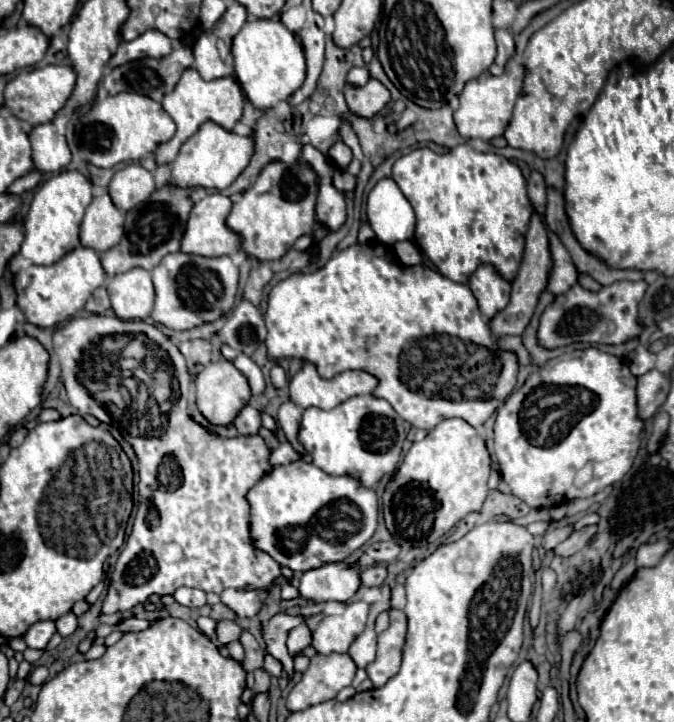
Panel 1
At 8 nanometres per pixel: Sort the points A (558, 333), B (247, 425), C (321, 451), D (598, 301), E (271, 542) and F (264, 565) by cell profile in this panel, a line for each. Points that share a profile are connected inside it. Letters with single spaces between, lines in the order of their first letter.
A D
B
C
E
F

